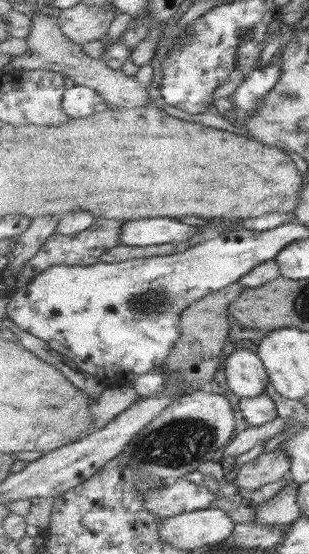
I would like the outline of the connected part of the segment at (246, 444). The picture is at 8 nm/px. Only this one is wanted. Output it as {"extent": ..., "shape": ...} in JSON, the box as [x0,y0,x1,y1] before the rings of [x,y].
{"extent":[220,416,286,462],"shape":[[[278,416],[273,421],[271,420],[260,426],[250,426],[248,429],[244,429],[244,431],[238,433],[228,447],[224,448],[220,457],[222,462],[228,457],[238,457],[240,454],[252,450],[255,446],[262,445],[262,442],[266,439],[271,439],[278,432],[283,432],[284,426],[286,426],[286,418]]]}

